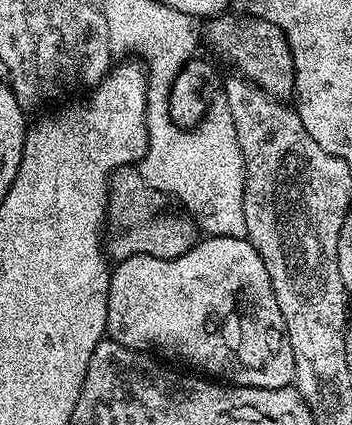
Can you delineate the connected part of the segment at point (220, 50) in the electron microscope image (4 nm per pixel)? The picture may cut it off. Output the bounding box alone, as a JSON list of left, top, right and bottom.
[207,16,296,98]

